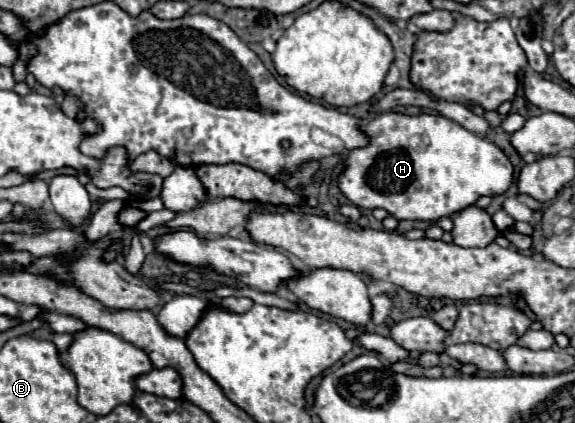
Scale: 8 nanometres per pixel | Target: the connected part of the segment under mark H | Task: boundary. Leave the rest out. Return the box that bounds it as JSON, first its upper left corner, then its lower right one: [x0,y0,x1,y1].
[338,113,514,221]

